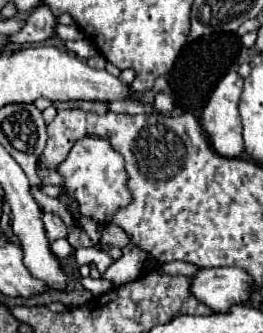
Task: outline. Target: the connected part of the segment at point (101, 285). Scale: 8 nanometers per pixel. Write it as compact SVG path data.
M81 278L81 284L85 290L89 290L93 296L101 296L105 292L109 292L113 288L113 282L111 280L105 280L105 278L99 278L99 280L93 280L93 278Z

